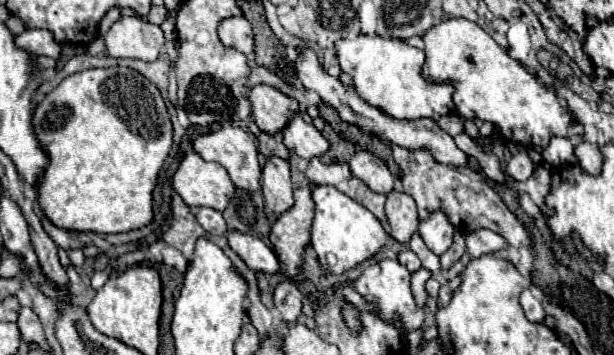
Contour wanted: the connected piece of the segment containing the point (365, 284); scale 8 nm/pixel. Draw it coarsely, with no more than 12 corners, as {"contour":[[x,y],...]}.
{"contour":[[399,261],[363,267],[351,287],[379,303],[379,317],[399,315],[405,331],[423,323],[411,273]]}

